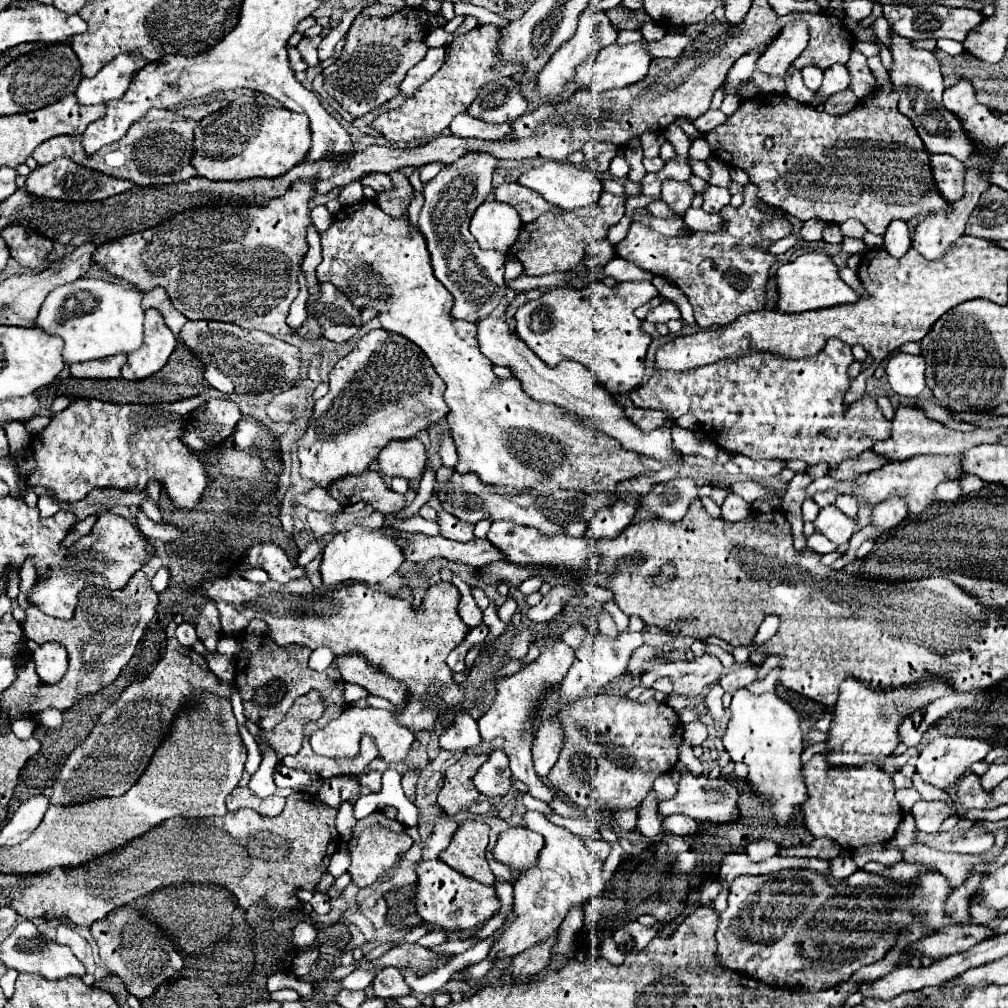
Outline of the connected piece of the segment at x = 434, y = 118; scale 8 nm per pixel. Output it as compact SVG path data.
M479 25L465 35L459 35L445 47L445 63L443 67L425 81L413 97L405 99L399 109L381 113L371 121L371 127L379 131L391 143L411 143L411 141L432 137L440 134L449 127L457 113L465 113L469 103L477 97L479 89L487 83L493 83L501 77L513 77L519 73L519 65L513 63L495 63L495 47L497 47L497 33L495 25Z

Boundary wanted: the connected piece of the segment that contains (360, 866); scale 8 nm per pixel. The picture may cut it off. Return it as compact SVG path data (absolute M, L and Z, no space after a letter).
M381 811L371 813L365 819L357 821L357 827L353 831L353 839L349 841L349 853L351 853L351 867L349 873L353 877L353 883L357 887L367 887L379 879L387 869L391 869L397 863L397 857L407 853L413 845L413 839L405 833L405 827L399 821L387 819Z

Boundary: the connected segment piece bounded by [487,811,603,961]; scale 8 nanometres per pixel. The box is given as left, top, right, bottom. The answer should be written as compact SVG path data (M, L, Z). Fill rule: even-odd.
M525 811L525 827L541 833L545 837L545 847L539 857L539 865L529 869L513 883L513 913L515 919L501 931L501 935L493 941L487 959L499 961L505 957L515 957L535 945L541 945L547 937L551 937L571 907L585 905L589 899L597 897L603 891L601 881L601 861L593 857L583 839L573 835L571 831L557 827L545 819L545 815L537 811Z

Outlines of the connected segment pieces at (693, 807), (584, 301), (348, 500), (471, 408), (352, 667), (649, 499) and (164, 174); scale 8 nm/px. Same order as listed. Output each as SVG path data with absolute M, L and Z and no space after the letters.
M681 761L675 764L674 769L684 772L681 776L681 785L679 785L679 793L669 799L659 803L659 813L663 817L669 817L673 813L683 813L693 817L695 821L713 821L713 823L731 823L739 817L739 791L727 783L727 781L719 781L719 779L709 779L709 777L693 777Z
M593 281L583 289L557 287L517 309L515 333L549 367L563 359L577 361L591 369L607 391L623 395L643 381L643 363L653 337L641 329L633 311L653 297L657 289L651 281L623 281L615 287Z
M365 471L359 477L345 477L329 487L333 499L337 499L343 507L353 505L357 501L371 501L371 505L381 513L399 513L405 509L405 497L389 491L383 485L381 473Z
M359 201L343 207L335 213L333 225L321 233L323 261L317 265L317 279L333 283L343 291L349 301L359 307L375 307L383 329L403 335L413 341L433 363L439 377L445 381L445 403L449 405L447 423L451 425L457 445L459 463L457 473L475 473L483 483L495 485L503 491L527 489L537 493L549 493L555 489L583 491L583 493L613 493L621 479L643 475L647 469L637 461L637 453L627 451L615 439L593 429L593 425L567 409L553 403L541 403L531 399L517 379L497 379L493 375L493 363L479 351L475 325L451 317L453 297L435 279L425 239L419 231L413 231L407 217L393 219L379 209L377 203Z
M351 655L337 657L333 663L337 665L337 669L341 671L341 675L347 683L357 683L357 685L365 687L371 695L391 701L397 709L407 707L409 691L407 691L405 683L385 675L381 669L375 669L363 657L351 657Z
M675 479L653 487L653 491L643 497L641 507L667 521L679 521L695 497L697 485L693 479Z
M151 109L145 119L137 121L127 137L123 137L117 143L107 145L105 149L99 149L93 155L87 155L81 147L81 135L75 137L53 137L41 143L33 151L33 159L39 165L51 163L57 157L69 157L75 163L101 171L105 175L115 175L133 181L139 187L149 187L149 185L165 185L165 183L177 183L177 181L187 181L195 177L195 169L191 167L191 157L193 157L193 129L199 123L193 119L185 119L169 109Z

